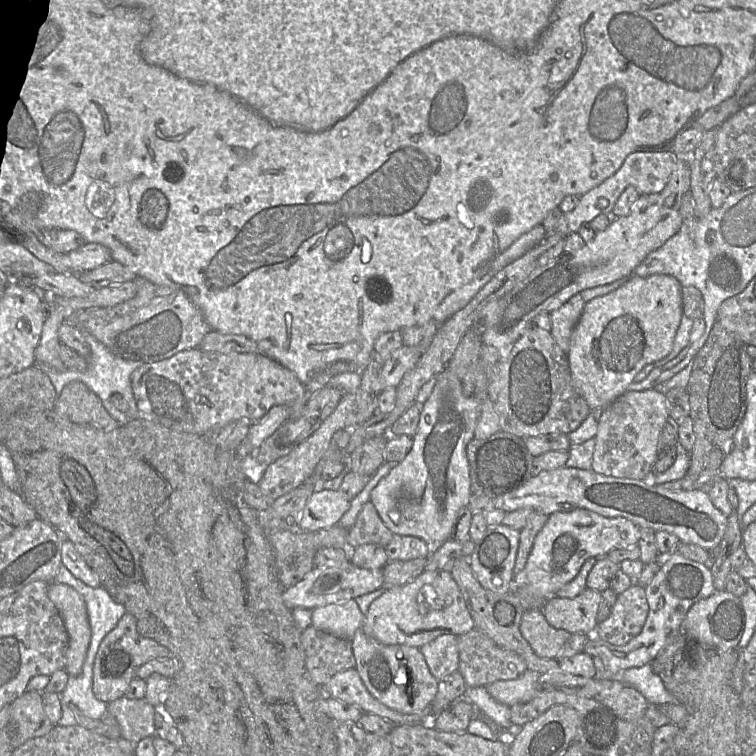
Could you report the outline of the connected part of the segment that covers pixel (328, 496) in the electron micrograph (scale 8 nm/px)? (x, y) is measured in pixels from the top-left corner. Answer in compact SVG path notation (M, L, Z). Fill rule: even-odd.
M317 487L301 513L298 529L315 532L336 526L350 506L351 500L340 489Z

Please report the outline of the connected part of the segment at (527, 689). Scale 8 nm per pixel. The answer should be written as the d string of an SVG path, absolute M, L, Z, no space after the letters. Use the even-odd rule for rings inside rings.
M527 670L516 679L496 681L485 687L491 697L505 705L527 703L542 691L538 682L540 675L538 672Z

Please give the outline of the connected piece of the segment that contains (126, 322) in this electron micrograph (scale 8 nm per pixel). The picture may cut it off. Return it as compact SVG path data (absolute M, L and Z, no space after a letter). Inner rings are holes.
M137 276L134 281L138 291L133 298L113 307L79 311L73 315L71 322L94 336L115 356L142 364L162 361L198 347L211 327L186 293Z

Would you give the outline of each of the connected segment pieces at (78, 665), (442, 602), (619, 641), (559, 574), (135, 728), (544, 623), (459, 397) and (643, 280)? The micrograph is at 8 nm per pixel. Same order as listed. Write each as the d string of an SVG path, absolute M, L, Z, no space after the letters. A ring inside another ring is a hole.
M57 582L49 583L48 597L58 609L69 635L65 670L71 676L83 671L91 641L91 626L86 603L74 588Z
M425 570L416 579L403 586L385 589L384 593L371 603L362 626L367 636L385 645L407 645L417 648L421 648L438 636L445 634L460 636L474 628L474 620L458 584L452 574L444 570Z
M633 581L633 584L627 590L617 595L611 613L606 620L598 623L594 635L615 646L625 645L641 632L648 615L648 609L645 587Z
M583 508L554 512L537 534L526 565L515 574L513 583L530 585L545 599L551 598L577 576L586 560L607 556L614 549L637 545L639 538L639 527L622 517L604 517Z
M125 695L108 703L108 712L115 717L121 728L121 737L137 744L146 737L156 737L155 714L157 708L143 699L131 699Z
M542 609L524 612L520 632L535 654L543 659L556 658L571 636L568 631L551 626Z
M446 367L436 376L433 392L422 406L411 451L371 492L370 502L393 534L418 537L432 547L439 547L451 538L455 517L461 508L468 506L472 495L467 445L474 438L479 417L479 401L465 393L461 380Z
M634 276L617 289L586 302L571 338L567 358L573 384L592 410L604 410L622 395L646 365L667 356L683 316L681 283L673 276Z

